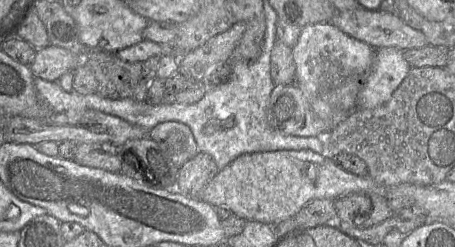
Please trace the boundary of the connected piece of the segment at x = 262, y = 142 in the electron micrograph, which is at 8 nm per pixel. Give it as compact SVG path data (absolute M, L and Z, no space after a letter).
M263 41L263 48L262 48L262 52L260 54L260 56L254 60L254 61L235 61L235 62L231 62L231 68L232 68L232 72L230 75L230 78L214 87L211 88L209 90L206 91L204 97L197 103L195 104L190 104L190 105L179 105L179 104L169 104L166 102L162 102L158 105L150 105L148 103L144 102L137 102L135 101L133 98L124 98L124 99L120 99L120 100L112 100L112 99L108 99L108 98L104 98L102 96L100 96L99 94L89 94L89 95L81 95L75 91L71 91L71 92L66 92L64 91L61 86L59 85L58 81L47 81L47 80L43 80L41 78L35 78L34 79L34 86L37 92L38 97L40 98L40 100L42 100L43 102L45 102L53 111L53 113L65 113L67 111L81 111L81 110L85 110L85 109L93 109L93 110L97 110L100 112L103 112L105 114L109 114L112 116L116 116L119 117L125 121L127 121L130 124L136 125L136 126L140 126L142 128L145 129L151 129L153 127L155 127L157 124L163 123L163 122L169 122L169 121L176 121L176 122L180 122L183 123L185 125L187 125L197 144L198 150L200 152L203 153L207 153L209 154L215 161L217 167L219 170L223 169L224 167L226 167L229 163L231 163L235 158L237 158L238 156L242 155L242 154L246 154L246 153L254 153L254 152L268 152L268 151L277 151L277 150L302 150L302 149L310 149L314 152L317 152L319 154L322 155L327 155L327 151L326 151L326 145L325 145L325 139L322 137L318 137L318 136L292 136L292 135L287 135L287 134L282 134L276 130L274 130L273 128L270 127L270 125L268 124L267 121L267 116L266 116L266 108L268 105L268 101L270 98L270 94L275 86L275 83L273 82L272 78L271 78L271 74L270 74L270 55L271 52L267 52L264 50L264 41Z

